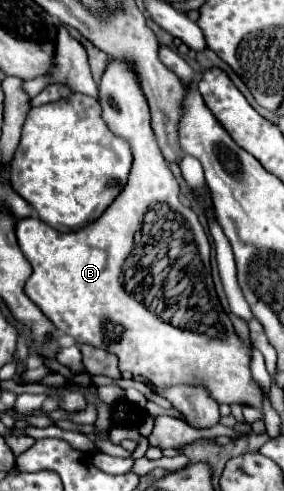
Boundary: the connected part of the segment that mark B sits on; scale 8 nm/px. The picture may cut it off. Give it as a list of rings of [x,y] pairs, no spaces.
[[[109,59],[107,69],[99,81],[99,105],[101,105],[101,115],[105,123],[109,125],[109,129],[115,135],[121,135],[131,143],[133,167],[129,173],[127,187],[119,193],[119,199],[115,199],[115,203],[111,203],[111,207],[107,207],[107,211],[95,223],[89,223],[71,233],[59,233],[37,217],[27,217],[27,219],[17,221],[19,247],[23,255],[27,257],[27,261],[33,265],[33,275],[25,283],[25,293],[47,315],[47,319],[55,323],[57,329],[63,329],[67,335],[71,335],[79,343],[87,343],[87,345],[93,345],[93,347],[99,347],[117,355],[121,373],[131,371],[133,375],[145,375],[157,387],[169,387],[177,383],[203,383],[217,403],[227,403],[227,405],[237,403],[237,405],[251,405],[255,409],[261,409],[265,403],[265,395],[261,387],[255,383],[255,379],[251,377],[253,341],[243,339],[235,333],[233,323],[229,315],[223,311],[219,297],[215,293],[211,271],[207,271],[207,279],[203,279],[203,283],[207,283],[207,295],[211,295],[211,303],[207,303],[211,311],[207,311],[207,325],[203,325],[201,335],[195,335],[195,331],[187,331],[187,327],[171,325],[169,321],[149,311],[143,303],[139,303],[135,297],[131,297],[125,291],[121,283],[123,263],[133,249],[133,235],[135,231],[139,231],[139,223],[143,223],[143,215],[147,213],[149,207],[153,207],[155,203],[167,203],[171,211],[181,215],[179,219],[183,219],[183,227],[187,227],[187,231],[191,231],[195,239],[207,239],[207,235],[197,215],[191,209],[183,207],[179,201],[179,183],[173,177],[171,169],[167,167],[157,147],[157,139],[151,129],[149,105],[137,81],[137,71],[129,61]]]

